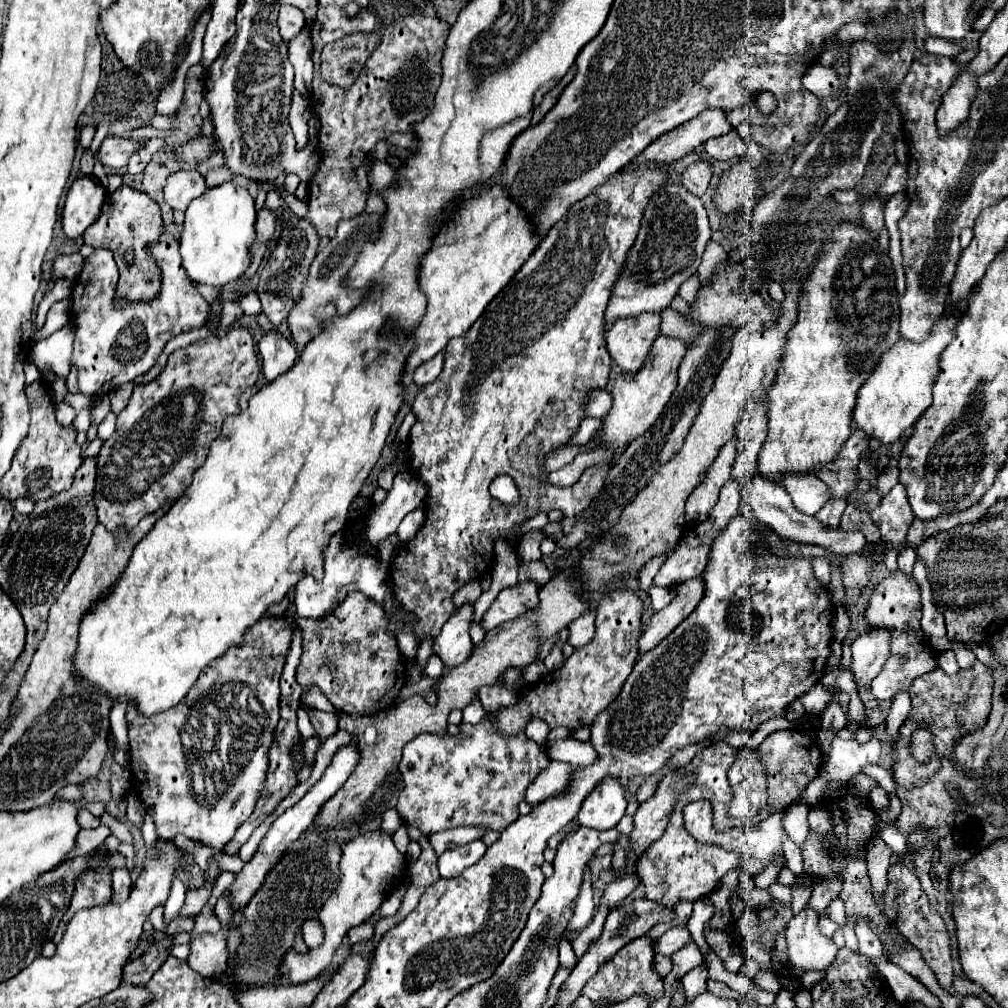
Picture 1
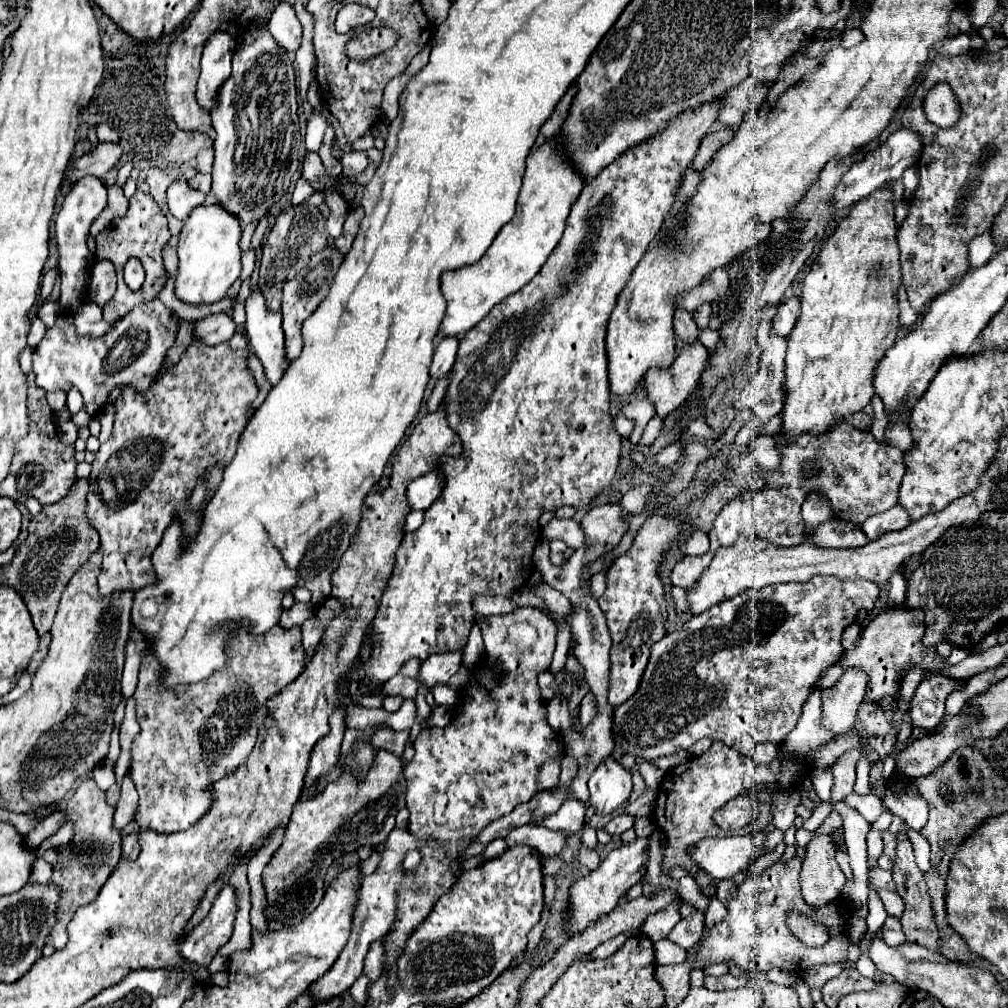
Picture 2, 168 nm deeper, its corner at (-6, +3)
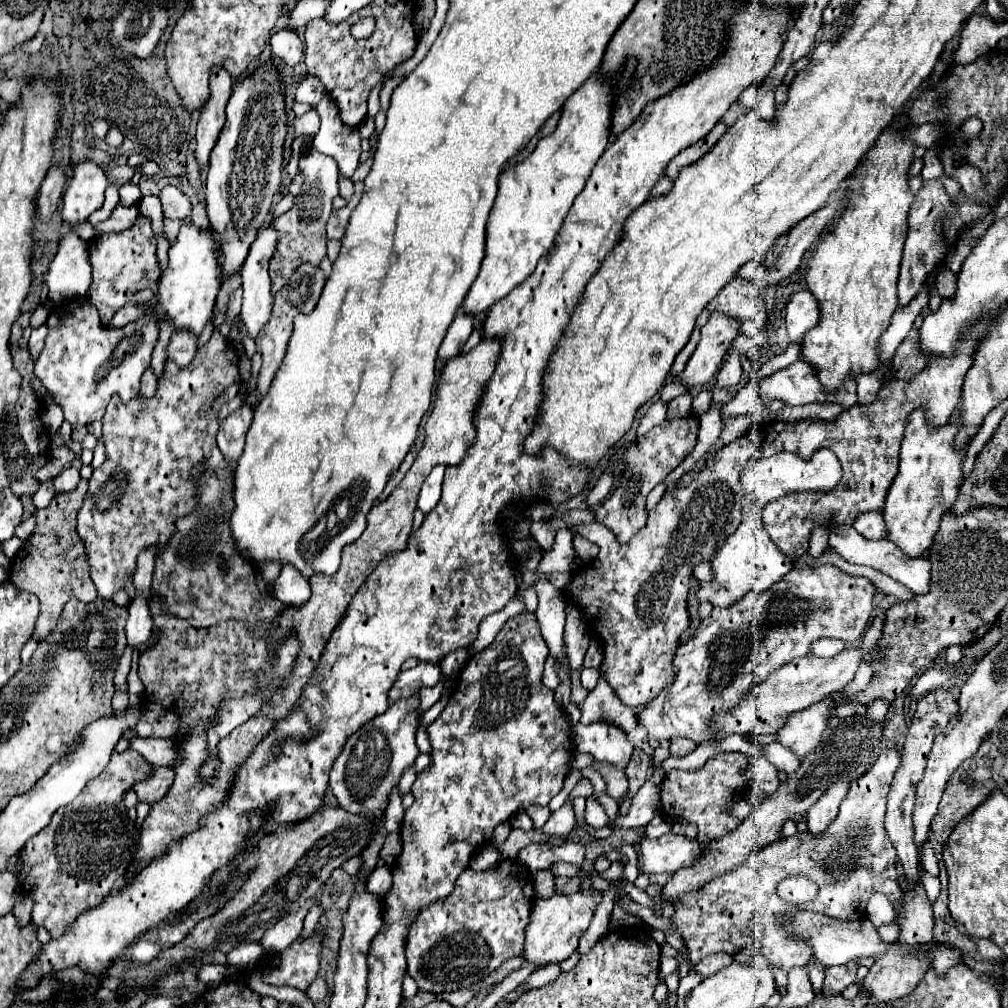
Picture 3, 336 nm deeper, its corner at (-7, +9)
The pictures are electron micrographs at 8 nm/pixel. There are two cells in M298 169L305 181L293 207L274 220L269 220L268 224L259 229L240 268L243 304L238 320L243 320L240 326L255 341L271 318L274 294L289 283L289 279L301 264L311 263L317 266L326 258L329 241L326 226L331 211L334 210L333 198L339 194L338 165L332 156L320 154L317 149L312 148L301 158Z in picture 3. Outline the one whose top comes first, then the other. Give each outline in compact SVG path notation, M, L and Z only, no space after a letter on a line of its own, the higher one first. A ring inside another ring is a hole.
M310 149L304 154L298 164L305 181L300 194L295 198L293 207L288 212L269 220L269 225L274 227L278 236L278 244L274 256L270 259L268 274L271 279L271 294L277 294L282 286L289 283L293 273L303 263L321 265L327 254L326 226L332 207L333 198L339 194L338 174L339 169L335 158L320 154L317 149Z
M266 224L255 237L253 244L250 246L247 258L240 268L240 275L242 277L242 291L243 291L243 304L241 314L238 318L239 322L243 320L240 326L247 331L247 335L256 341L259 333L266 327L267 321L271 318L274 295L271 294L271 279L268 274L270 259L274 256L276 246L278 244L278 236L271 227Z

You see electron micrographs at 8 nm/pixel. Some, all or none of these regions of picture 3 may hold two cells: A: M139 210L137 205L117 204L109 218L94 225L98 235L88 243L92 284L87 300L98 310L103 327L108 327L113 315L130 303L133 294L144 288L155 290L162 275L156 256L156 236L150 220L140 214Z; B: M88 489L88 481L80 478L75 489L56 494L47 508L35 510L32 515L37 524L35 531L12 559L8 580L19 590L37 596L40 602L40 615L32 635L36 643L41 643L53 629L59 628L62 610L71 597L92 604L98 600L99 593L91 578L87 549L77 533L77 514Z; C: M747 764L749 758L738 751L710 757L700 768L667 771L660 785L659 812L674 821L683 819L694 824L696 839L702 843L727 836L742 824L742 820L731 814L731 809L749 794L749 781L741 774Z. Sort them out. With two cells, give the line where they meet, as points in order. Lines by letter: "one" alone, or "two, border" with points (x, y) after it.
A: two, border (139, 213), (131, 225), (120, 231), (97, 233)
B: one
C: one

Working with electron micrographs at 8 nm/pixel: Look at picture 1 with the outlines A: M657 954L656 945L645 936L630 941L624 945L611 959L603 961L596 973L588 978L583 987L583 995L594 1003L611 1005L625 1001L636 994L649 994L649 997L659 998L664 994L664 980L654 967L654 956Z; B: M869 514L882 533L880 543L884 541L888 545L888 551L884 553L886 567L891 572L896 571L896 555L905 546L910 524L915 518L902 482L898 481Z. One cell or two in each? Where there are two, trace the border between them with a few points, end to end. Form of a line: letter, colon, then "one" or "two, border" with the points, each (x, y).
A: one
B: one

